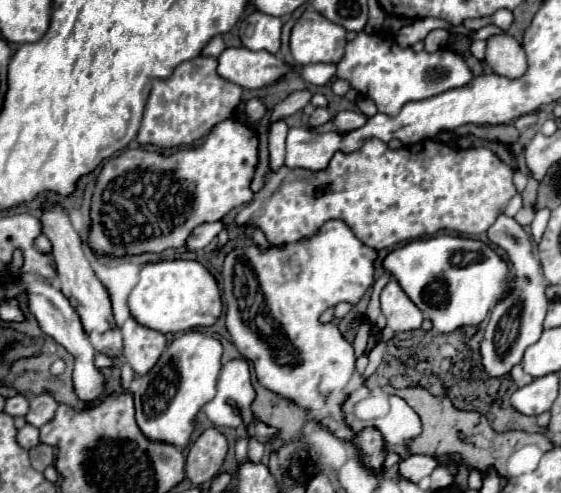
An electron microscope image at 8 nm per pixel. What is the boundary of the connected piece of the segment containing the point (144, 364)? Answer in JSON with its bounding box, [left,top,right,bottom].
[121,317,165,377]

